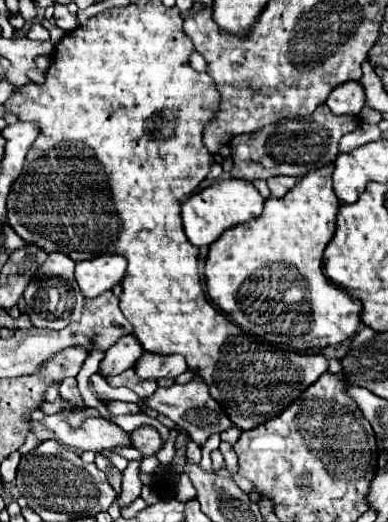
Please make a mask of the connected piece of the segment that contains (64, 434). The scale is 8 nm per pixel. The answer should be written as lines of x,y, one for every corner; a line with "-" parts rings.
58,413
58,415
46,415
40,421
46,429
54,431
58,441
80,449
80,451
92,451
92,453
110,453
114,449
120,447
132,447
130,443
130,435
126,431
122,431
118,425
114,425
112,421
106,419
86,419
84,425
80,429
72,429
66,423
66,413

